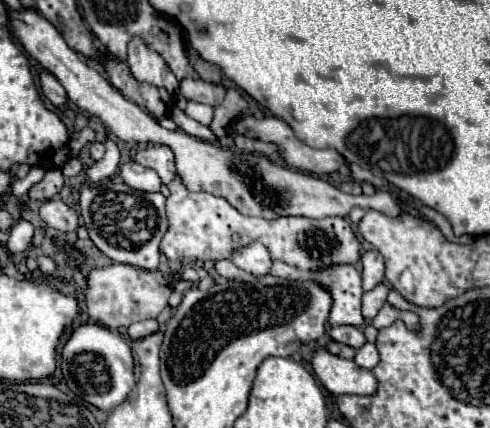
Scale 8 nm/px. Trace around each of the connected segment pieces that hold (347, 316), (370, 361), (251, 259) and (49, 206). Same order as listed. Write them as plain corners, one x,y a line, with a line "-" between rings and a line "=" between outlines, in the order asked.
335,265
335,269
319,269
319,273
311,273
309,279
331,293
331,325
361,327
365,323
361,315
361,273
355,269
355,265
=
365,343
361,349
357,349
353,361
363,369
373,369
379,363
379,353
373,343
=
257,241
251,245
243,245
243,249
235,249
235,253
231,255
231,261
239,269
253,273
257,277
267,275
271,269
271,257
269,257
267,249
263,245
259,245
=
51,199
51,201
41,203
39,215
51,229
57,229
63,233
73,233
79,227
77,213
71,207
67,207
61,199
55,199
55,201

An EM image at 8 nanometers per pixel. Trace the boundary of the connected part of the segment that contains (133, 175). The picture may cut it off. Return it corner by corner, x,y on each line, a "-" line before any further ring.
129,161
121,165
121,179
131,189
137,189
137,191
159,191
161,187
159,175
153,169
139,165
137,161

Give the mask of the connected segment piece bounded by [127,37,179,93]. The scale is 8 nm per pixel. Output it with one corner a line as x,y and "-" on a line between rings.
133,37
129,41
127,63
137,81
147,81
151,85
165,87
169,93
177,91
179,81
171,73
169,65
163,61
163,57
159,57
159,53
149,49
141,37

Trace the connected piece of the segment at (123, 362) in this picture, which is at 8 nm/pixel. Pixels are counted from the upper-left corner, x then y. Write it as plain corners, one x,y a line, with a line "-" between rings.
87,323
73,331
61,353
61,371
69,389
101,411
119,407
135,387
135,361
131,347
121,335
99,325

